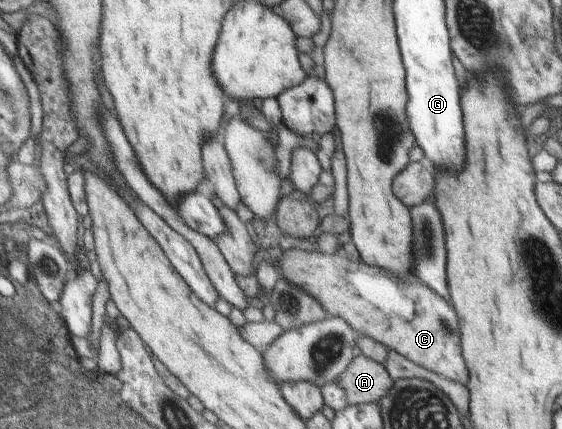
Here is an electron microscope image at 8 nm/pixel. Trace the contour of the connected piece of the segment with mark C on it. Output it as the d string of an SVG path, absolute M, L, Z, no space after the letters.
M290 248L271 261L282 278L290 285L309 295L327 313L328 317L342 318L358 335L371 337L388 350L394 350L404 359L437 373L452 381L466 385L468 373L460 355L460 333L454 309L430 286L414 279L400 280L385 269L349 261L343 254L321 254L303 249Z

